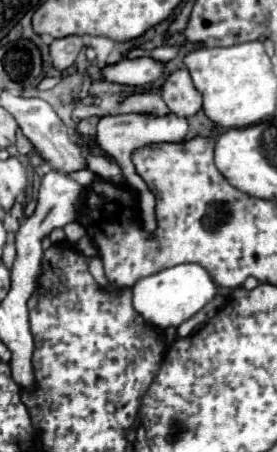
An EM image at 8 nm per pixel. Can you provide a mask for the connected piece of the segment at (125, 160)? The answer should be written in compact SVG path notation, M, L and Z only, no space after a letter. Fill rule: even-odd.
M119 114L119 116L103 116L97 124L97 130L95 130L95 144L101 146L103 152L111 154L119 168L123 170L123 176L125 180L137 190L137 196L139 196L139 216L143 220L143 226L145 226L145 232L149 238L155 236L155 230L157 230L157 220L155 220L155 196L153 192L149 190L149 186L143 182L143 178L135 172L135 166L131 162L131 152L145 146L145 144L157 144L157 142L181 142L185 140L187 136L187 120L185 118L179 118L175 114L169 114L169 116L159 116L159 118L149 118L145 114Z

